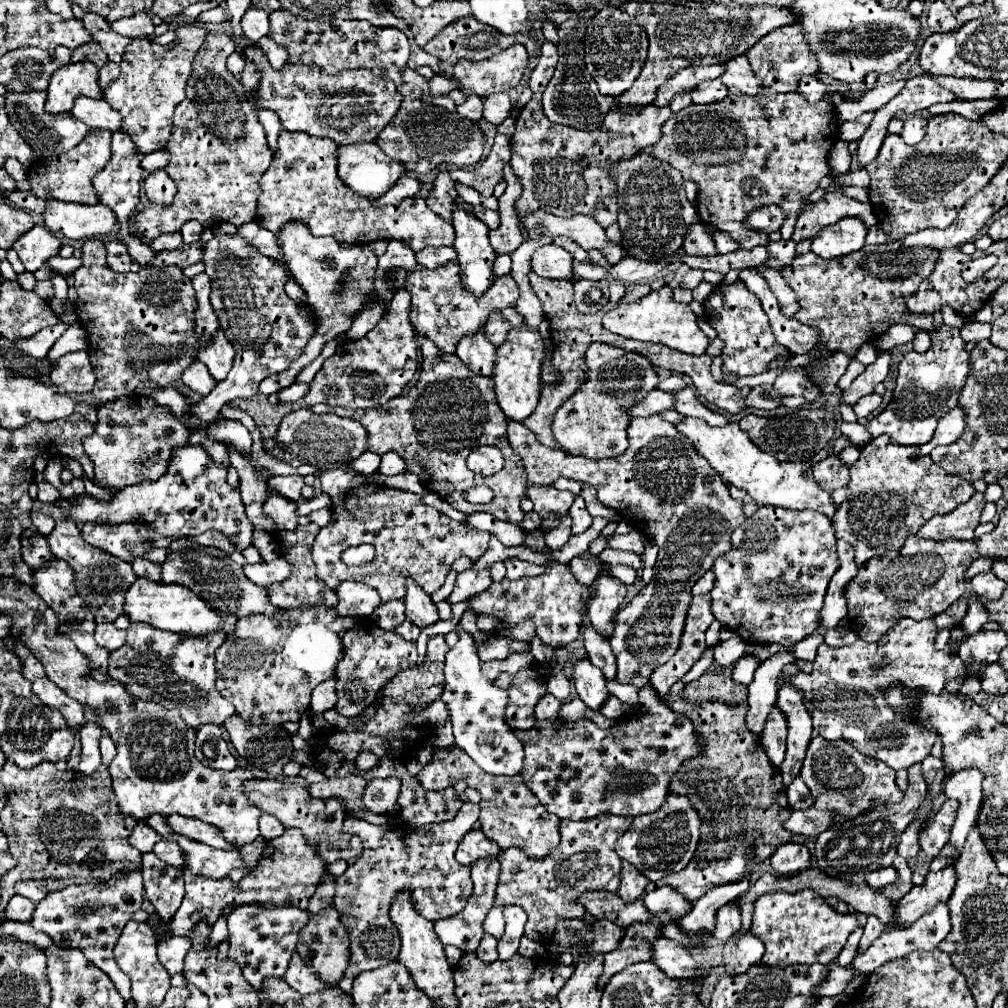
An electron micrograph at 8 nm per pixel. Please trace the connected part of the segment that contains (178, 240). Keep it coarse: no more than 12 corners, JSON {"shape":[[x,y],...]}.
{"shape":[[180,233],[160,235],[152,241],[154,251],[176,249],[182,245]]}

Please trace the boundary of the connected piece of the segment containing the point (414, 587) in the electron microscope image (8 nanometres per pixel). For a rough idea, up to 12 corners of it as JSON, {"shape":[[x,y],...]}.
{"shape":[[406,577],[406,619],[418,627],[438,621],[422,587]]}

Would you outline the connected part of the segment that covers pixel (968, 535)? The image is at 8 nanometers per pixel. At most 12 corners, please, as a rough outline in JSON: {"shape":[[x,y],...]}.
{"shape":[[982,493],[918,529],[922,539],[974,539]]}

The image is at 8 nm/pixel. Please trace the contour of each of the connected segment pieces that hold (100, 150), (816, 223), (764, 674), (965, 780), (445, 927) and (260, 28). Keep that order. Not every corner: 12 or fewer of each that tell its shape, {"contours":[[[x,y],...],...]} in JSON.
{"contours":[[[110,131],[38,161],[30,191],[42,199],[94,205],[92,177],[108,163]],[[828,187],[822,201],[800,213],[794,241],[814,237],[842,217],[878,221],[868,203]],[[794,655],[760,663],[748,685],[748,727],[760,733],[776,705],[776,685]],[[978,769],[954,773],[942,795],[960,803],[948,841],[964,849],[982,803],[984,775]],[[500,863],[472,865],[474,891],[462,913],[440,919],[442,945],[474,951],[494,905]],[[252,5],[242,29],[252,43],[268,35],[268,13]]]}

